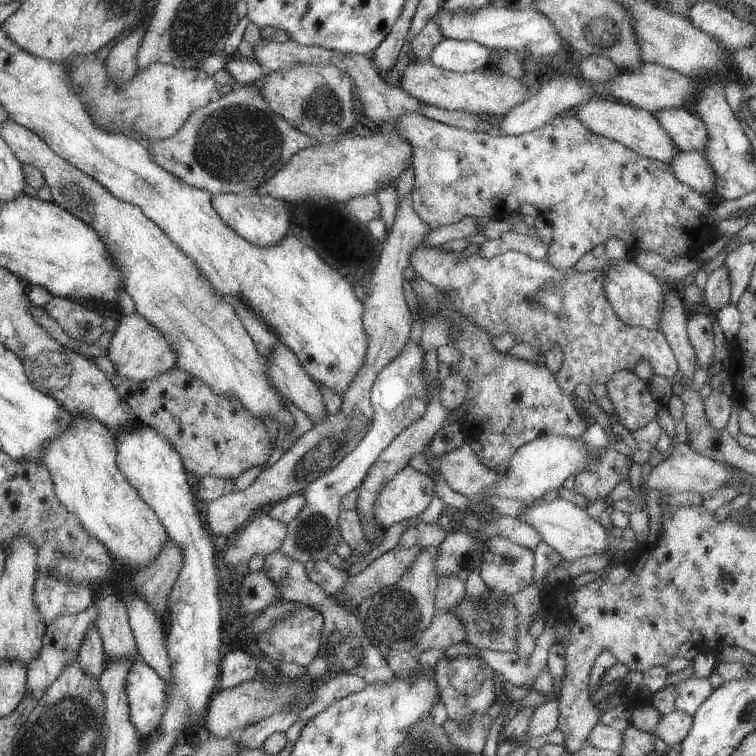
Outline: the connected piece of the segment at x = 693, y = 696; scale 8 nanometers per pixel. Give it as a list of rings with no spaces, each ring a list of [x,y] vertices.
[[[689,677],[672,685],[675,688],[675,694],[677,694],[675,699],[673,699],[674,708],[689,714],[689,716],[693,716],[693,713],[700,708],[700,705],[712,693],[707,677]]]

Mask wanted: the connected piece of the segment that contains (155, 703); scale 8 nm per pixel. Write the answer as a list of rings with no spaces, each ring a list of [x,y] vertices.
[[[137,658],[126,676],[125,694],[131,724],[141,738],[160,726],[167,704],[167,684],[142,659]]]

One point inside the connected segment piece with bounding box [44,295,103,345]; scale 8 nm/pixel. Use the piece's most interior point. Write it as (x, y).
(83, 325)

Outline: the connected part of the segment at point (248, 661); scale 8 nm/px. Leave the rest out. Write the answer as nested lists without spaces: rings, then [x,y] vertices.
[[[228,650],[221,661],[219,688],[232,689],[242,682],[258,678],[258,667],[249,651]]]

